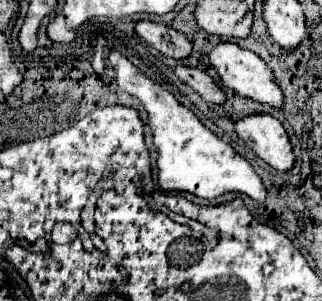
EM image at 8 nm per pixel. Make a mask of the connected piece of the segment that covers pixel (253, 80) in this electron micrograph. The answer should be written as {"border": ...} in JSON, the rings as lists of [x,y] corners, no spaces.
{"border":[[[219,43],[219,45],[211,51],[209,59],[211,59],[211,65],[217,69],[219,77],[223,79],[223,83],[225,83],[229,89],[233,89],[235,93],[239,93],[239,95],[243,95],[243,97],[249,97],[249,99],[253,99],[253,101],[259,101],[259,103],[263,103],[263,105],[269,105],[269,107],[273,107],[273,109],[283,107],[283,91],[281,91],[279,85],[275,83],[273,71],[271,71],[271,69],[267,67],[267,63],[265,63],[261,57],[257,57],[255,53],[245,51],[245,49],[241,49],[239,45],[235,45],[235,43]]]}

